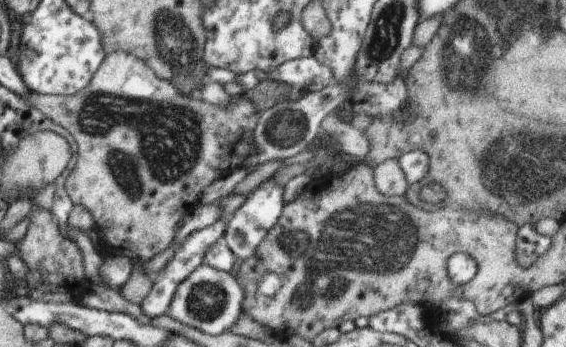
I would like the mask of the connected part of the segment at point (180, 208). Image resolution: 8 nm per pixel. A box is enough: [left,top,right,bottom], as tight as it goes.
[29,50,258,303]

